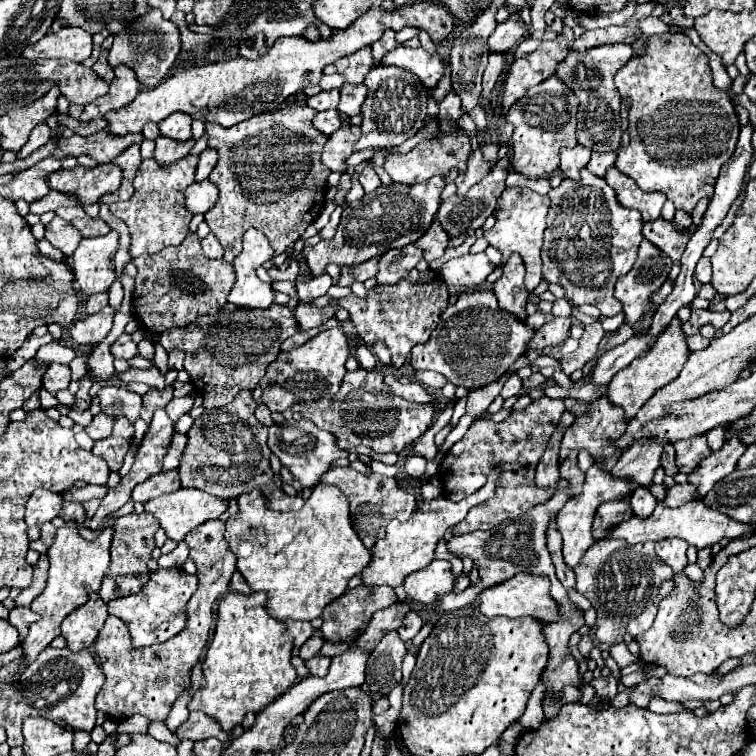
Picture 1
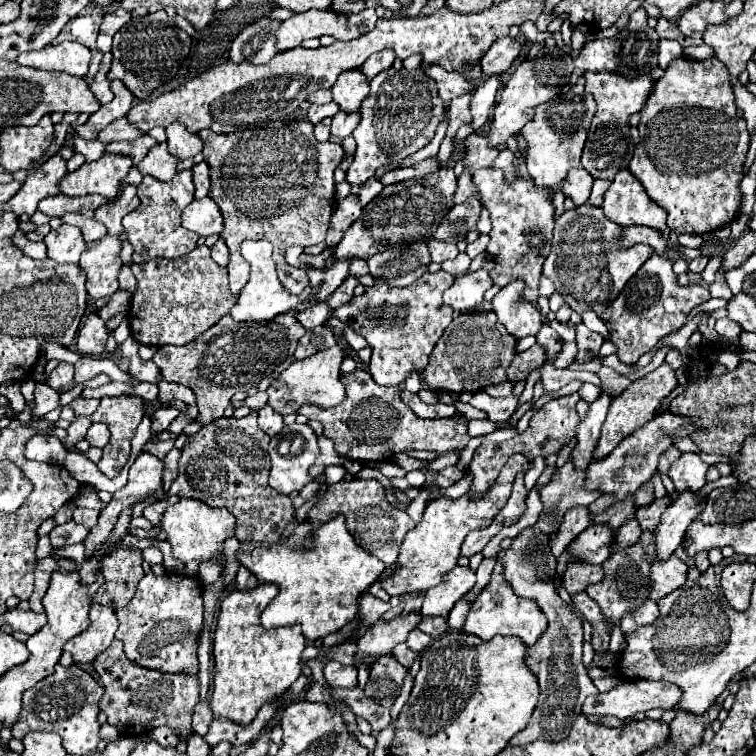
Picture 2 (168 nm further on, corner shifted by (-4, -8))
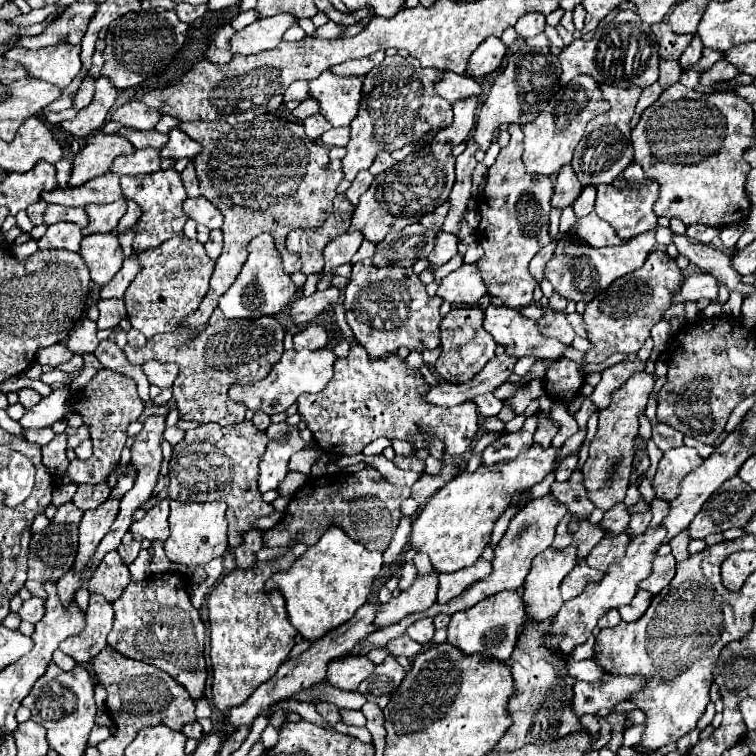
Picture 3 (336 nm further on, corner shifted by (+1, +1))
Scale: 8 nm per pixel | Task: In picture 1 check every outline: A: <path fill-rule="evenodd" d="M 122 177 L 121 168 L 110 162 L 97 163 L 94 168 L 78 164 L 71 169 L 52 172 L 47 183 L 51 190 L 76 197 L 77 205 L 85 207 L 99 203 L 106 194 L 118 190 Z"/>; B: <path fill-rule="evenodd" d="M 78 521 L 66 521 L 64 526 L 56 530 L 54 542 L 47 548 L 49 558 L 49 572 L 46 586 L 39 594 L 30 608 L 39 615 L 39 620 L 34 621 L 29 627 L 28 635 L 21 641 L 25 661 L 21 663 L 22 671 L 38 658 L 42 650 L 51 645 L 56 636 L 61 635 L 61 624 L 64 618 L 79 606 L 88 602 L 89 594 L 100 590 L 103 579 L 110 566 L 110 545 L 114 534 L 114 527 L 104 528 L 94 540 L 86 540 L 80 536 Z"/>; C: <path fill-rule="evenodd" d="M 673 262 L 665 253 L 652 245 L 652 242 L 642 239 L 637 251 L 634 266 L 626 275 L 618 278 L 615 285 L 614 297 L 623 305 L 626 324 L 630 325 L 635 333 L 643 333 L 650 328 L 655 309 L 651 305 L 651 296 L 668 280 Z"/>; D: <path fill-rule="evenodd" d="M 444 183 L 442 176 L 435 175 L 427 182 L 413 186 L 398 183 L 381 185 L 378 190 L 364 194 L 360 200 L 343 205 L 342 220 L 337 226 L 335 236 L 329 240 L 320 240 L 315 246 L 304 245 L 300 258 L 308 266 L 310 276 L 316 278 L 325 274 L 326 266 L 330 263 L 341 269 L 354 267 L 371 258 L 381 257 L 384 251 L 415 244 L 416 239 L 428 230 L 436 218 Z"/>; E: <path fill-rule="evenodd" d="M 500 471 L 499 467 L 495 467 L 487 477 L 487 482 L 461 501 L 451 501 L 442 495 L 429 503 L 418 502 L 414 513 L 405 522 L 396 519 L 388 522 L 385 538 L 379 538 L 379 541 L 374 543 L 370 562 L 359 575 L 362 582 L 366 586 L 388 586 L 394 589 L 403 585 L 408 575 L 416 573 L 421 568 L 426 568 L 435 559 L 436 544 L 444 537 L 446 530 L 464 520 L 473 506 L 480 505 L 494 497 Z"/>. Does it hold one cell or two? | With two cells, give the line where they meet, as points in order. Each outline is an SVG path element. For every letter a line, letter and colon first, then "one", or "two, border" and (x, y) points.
A: one
B: one
C: one
D: one
E: one

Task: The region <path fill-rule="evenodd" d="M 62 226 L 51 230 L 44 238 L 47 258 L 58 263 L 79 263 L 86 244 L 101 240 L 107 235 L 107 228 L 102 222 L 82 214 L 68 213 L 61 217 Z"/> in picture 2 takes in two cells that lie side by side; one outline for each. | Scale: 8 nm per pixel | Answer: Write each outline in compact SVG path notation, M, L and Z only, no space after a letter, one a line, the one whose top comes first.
M68 213L64 214L61 219L66 224L77 226L86 243L101 240L107 235L107 228L102 222L98 222L94 218L88 218L77 213Z
M66 223L57 230L51 230L43 242L47 249L47 258L58 263L79 263L82 252L87 248L77 226Z

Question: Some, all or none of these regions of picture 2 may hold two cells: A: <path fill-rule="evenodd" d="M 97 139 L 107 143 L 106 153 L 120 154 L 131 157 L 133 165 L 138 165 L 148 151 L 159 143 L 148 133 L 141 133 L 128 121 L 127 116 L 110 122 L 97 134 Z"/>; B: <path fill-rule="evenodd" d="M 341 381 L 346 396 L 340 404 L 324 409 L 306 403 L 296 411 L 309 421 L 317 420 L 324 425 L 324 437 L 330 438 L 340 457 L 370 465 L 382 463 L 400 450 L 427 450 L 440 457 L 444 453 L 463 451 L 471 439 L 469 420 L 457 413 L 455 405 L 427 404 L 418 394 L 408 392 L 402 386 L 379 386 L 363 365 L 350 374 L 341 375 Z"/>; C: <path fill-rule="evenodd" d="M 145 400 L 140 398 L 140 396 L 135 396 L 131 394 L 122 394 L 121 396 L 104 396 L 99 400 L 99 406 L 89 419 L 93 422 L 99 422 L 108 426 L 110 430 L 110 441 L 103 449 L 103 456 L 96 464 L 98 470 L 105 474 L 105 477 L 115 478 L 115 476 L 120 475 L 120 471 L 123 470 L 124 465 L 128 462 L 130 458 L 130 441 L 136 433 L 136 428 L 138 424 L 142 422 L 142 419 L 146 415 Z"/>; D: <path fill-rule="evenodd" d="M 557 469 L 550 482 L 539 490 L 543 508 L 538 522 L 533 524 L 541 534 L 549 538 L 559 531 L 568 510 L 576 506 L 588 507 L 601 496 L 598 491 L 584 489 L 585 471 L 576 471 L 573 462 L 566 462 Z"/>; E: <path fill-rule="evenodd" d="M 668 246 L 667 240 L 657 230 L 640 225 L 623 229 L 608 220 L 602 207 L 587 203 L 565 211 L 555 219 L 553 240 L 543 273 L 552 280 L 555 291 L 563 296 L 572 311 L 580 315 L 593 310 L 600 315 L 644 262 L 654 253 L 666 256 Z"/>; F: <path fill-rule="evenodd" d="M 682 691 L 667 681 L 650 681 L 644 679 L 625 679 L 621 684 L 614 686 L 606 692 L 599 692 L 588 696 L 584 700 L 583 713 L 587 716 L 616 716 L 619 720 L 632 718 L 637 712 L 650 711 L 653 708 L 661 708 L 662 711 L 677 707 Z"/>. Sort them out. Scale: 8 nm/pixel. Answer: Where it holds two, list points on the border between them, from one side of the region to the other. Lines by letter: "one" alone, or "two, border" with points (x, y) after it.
A: two, border (142, 134), (131, 140), (115, 140), (107, 143)
B: two, border (403, 389), (400, 392), (401, 399), (419, 417), (437, 418), (457, 414)
C: one
D: one
E: two, border (623, 229), (618, 237), (621, 247), (641, 242), (655, 252)
F: one

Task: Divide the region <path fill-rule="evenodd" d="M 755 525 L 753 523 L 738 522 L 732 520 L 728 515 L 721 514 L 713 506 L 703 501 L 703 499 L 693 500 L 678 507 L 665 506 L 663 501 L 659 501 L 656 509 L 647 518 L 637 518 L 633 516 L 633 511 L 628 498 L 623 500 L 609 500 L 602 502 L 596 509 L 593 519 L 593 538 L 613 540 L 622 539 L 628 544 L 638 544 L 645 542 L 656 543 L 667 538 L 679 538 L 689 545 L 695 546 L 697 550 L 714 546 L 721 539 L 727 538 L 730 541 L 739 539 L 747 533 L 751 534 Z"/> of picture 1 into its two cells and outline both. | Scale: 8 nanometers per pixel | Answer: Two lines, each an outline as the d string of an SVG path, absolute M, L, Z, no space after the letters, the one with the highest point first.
M628 498L602 502L596 509L593 519L593 538L597 541L605 539L613 526L620 525L629 518L633 518L633 511Z
M703 499L693 500L674 508L665 506L663 501L659 501L656 509L647 518L642 519L633 516L628 521L613 526L613 529L608 531L605 540L622 539L628 544L638 544L649 541L656 543L675 537L688 542L689 545L695 546L697 550L700 550L708 546L714 546L723 538L727 538L730 541L739 539L739 537L747 533L751 534L754 528L755 525L753 523L738 522L730 519L728 515L721 514Z

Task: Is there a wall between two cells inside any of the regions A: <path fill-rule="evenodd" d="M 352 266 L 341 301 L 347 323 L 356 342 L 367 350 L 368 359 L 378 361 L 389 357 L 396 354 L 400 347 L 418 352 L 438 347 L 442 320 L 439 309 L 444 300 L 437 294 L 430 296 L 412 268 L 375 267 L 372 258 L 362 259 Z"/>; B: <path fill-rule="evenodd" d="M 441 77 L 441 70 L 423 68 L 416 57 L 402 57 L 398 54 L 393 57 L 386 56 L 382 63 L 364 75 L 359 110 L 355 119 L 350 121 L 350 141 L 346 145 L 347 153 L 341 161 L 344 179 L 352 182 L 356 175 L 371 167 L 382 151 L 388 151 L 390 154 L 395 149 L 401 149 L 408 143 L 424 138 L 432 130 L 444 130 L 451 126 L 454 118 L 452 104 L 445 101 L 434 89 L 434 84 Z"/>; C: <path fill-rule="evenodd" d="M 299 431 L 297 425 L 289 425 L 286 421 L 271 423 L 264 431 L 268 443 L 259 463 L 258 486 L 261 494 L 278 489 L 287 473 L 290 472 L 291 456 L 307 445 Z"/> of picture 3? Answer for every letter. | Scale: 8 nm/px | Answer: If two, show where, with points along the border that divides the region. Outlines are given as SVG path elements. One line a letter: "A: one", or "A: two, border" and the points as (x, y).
A: one
B: one
C: one

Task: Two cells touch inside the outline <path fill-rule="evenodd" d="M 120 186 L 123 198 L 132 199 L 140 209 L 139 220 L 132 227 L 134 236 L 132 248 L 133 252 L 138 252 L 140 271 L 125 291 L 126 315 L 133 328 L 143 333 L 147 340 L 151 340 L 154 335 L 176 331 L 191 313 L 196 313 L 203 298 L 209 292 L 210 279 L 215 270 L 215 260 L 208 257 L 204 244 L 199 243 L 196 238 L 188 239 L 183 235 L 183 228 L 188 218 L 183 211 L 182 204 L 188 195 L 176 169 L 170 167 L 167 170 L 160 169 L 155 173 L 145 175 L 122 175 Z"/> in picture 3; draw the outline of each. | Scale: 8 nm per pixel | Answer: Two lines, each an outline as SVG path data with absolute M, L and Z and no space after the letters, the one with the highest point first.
M170 167L167 170L160 169L155 173L145 175L122 175L120 186L123 198L132 199L140 209L139 220L132 227L133 252L142 252L175 237L184 236L183 228L188 218L183 211L182 204L188 195L176 169Z
M185 236L138 252L137 259L140 271L125 291L124 304L133 328L151 340L154 335L176 331L191 313L196 313L209 292L215 260L208 257L204 244Z

